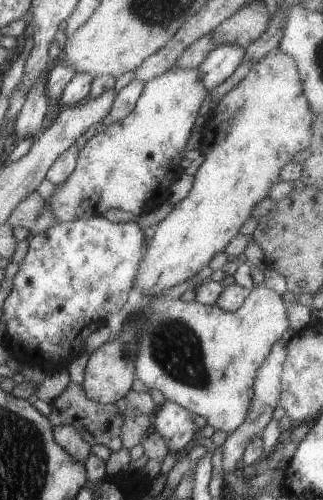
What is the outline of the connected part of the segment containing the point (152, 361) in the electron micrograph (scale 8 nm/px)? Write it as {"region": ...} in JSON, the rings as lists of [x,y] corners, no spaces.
{"region":[[[264,284],[254,286],[240,309],[230,313],[222,311],[216,304],[200,305],[196,301],[186,302],[179,298],[163,311],[150,314],[144,321],[138,339],[140,345],[134,377],[142,381],[149,391],[158,390],[167,401],[206,418],[207,425],[214,430],[230,434],[246,419],[250,401],[254,397],[257,370],[268,357],[274,343],[290,328],[286,309],[281,295]]]}

